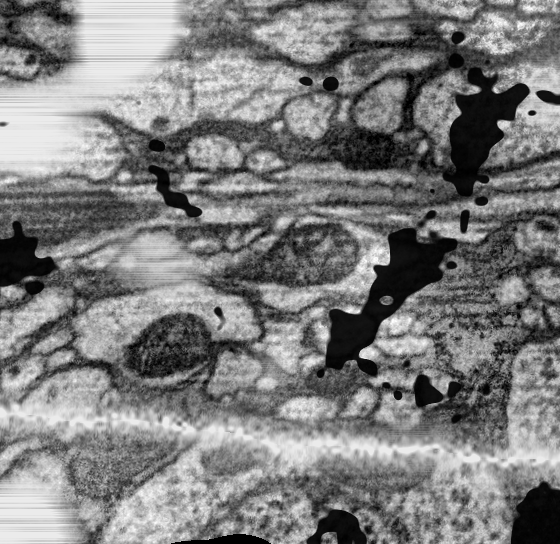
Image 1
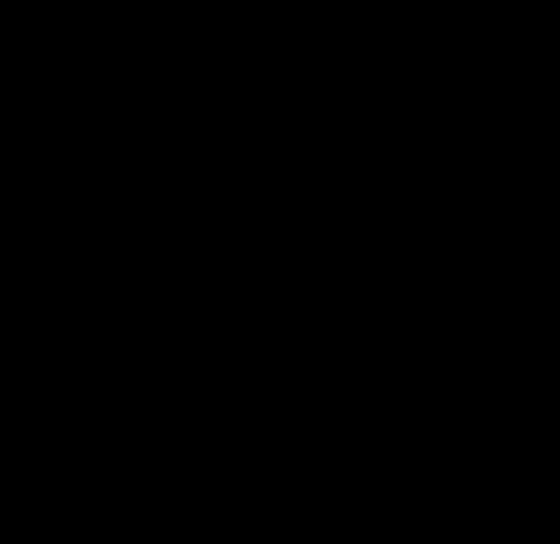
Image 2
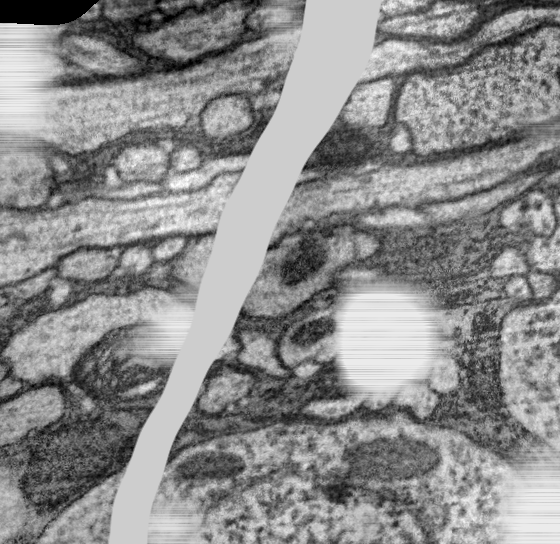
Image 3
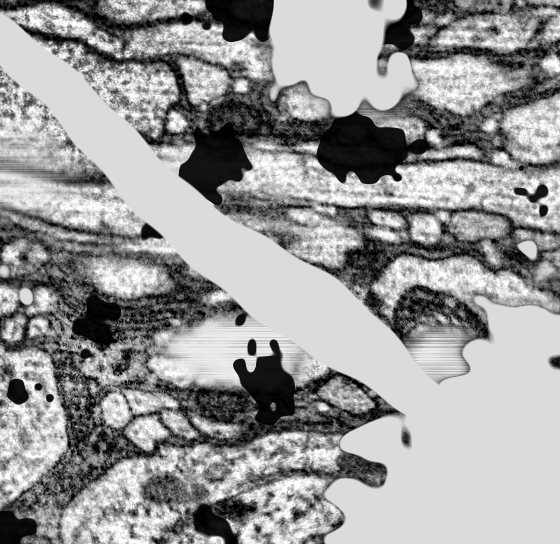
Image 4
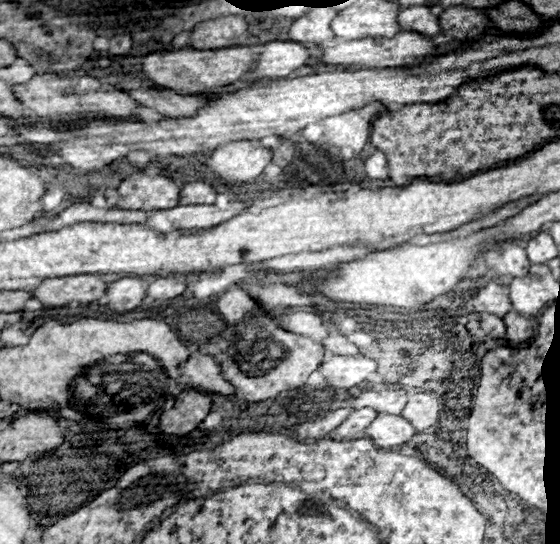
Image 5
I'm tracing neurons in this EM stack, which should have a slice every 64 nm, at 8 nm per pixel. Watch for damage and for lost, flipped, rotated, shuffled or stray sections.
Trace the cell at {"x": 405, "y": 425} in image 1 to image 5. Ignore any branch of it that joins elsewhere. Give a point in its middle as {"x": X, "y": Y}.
{"x": 388, "y": 430}

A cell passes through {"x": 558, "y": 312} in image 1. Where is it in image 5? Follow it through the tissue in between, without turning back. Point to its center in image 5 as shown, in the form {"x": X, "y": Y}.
{"x": 520, "y": 328}

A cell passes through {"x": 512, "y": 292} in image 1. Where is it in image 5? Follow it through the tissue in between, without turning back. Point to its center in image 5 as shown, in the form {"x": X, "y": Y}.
{"x": 492, "y": 299}

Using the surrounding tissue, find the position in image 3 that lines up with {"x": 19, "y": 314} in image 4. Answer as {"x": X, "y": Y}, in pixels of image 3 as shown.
{"x": 535, "y": 272}

